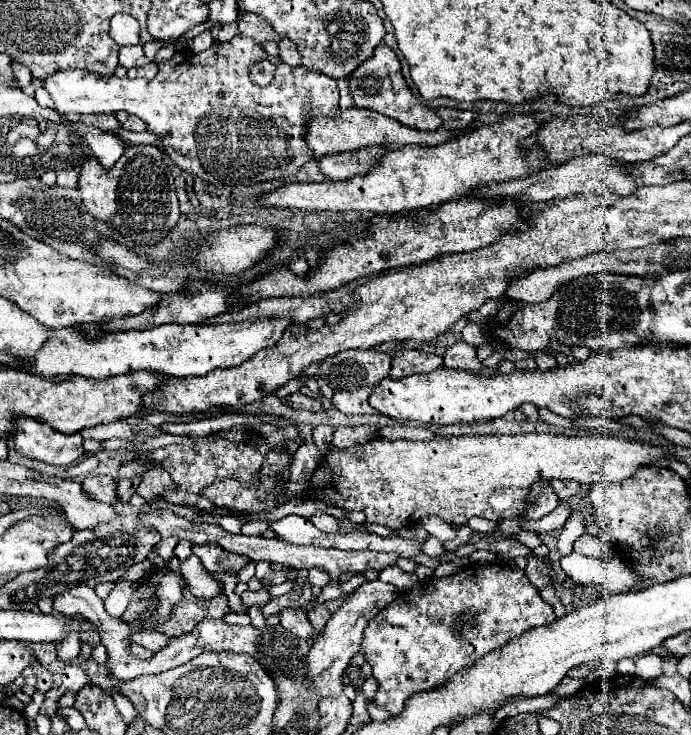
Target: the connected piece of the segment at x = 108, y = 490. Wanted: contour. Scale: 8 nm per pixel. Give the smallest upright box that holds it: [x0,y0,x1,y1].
[82,476,120,504]

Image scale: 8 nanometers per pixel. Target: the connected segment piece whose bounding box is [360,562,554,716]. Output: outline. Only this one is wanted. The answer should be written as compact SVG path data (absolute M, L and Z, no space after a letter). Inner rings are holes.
M472 564L468 570L462 570L458 574L420 582L412 590L400 592L396 602L380 610L380 614L376 614L376 618L372 618L364 628L360 652L372 666L372 676L378 682L374 704L388 710L392 716L400 716L410 696L444 686L454 674L474 666L488 652L504 648L510 640L520 638L520 634L526 630L550 624L552 620L552 606L542 600L540 592L530 584L524 570L516 570L508 564Z

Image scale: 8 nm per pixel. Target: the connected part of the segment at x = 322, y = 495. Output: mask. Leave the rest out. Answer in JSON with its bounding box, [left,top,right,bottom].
[306,434,668,528]

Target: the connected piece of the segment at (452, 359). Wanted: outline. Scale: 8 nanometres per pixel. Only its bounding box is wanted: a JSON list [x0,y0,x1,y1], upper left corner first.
[444,340,482,372]

